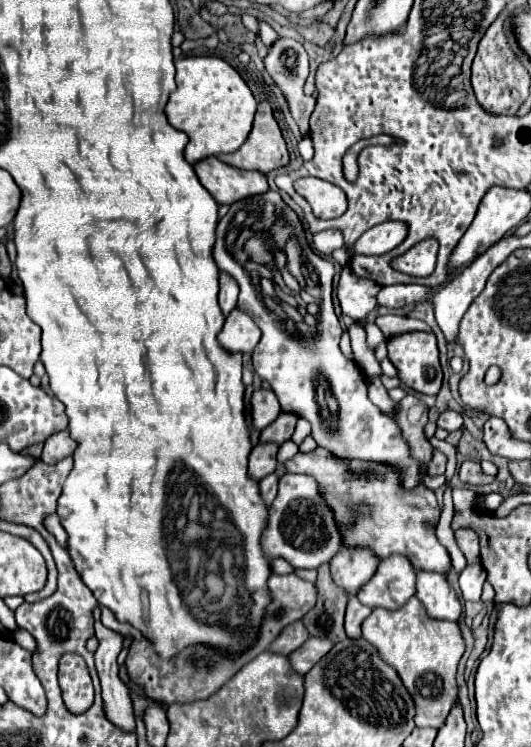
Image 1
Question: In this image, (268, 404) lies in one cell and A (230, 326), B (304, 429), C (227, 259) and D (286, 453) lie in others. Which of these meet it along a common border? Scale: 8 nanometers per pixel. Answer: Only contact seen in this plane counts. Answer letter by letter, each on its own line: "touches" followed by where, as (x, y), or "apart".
A: apart
B: apart
C: touches (277, 399)
D: apart

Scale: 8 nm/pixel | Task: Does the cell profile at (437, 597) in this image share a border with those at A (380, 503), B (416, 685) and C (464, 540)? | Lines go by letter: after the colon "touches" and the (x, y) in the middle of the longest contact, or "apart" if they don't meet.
A: touches (431, 571)
B: touches (430, 616)
C: apart

